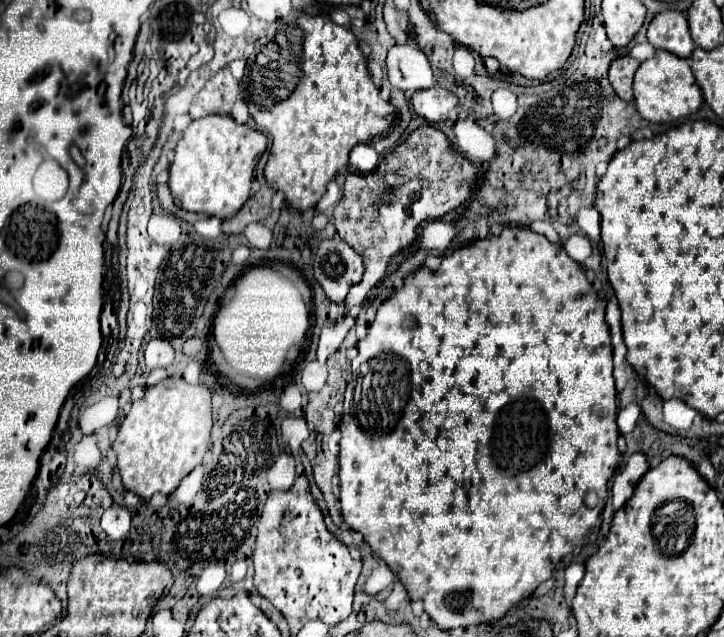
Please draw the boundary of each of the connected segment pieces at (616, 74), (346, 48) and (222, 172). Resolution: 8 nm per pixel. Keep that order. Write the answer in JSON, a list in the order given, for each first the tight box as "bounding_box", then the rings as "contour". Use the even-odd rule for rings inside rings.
[{"bounding_box":[610,55,640,101],"contour":[[[630,55],[618,57],[610,65],[610,85],[614,87],[616,95],[620,99],[624,99],[624,101],[634,99],[634,95],[632,95],[632,79],[634,79],[634,73],[636,73],[638,67],[640,67],[640,61],[636,61]]]},{"bounding_box":[240,11,396,211],"contour":[[[292,11],[288,17],[278,19],[268,29],[266,39],[254,45],[254,55],[248,55],[240,91],[256,127],[272,135],[272,149],[264,169],[266,181],[272,181],[298,211],[306,211],[320,201],[328,181],[338,175],[340,167],[348,165],[348,153],[354,145],[370,143],[386,135],[396,119],[394,105],[380,95],[380,89],[370,79],[368,61],[358,39],[328,15]]]},{"bounding_box":[170,115,266,219],"contour":[[[208,115],[192,121],[178,141],[176,157],[170,165],[174,203],[184,211],[216,215],[220,219],[234,217],[250,195],[254,169],[266,145],[264,133],[248,125],[236,125],[230,115]]]}]

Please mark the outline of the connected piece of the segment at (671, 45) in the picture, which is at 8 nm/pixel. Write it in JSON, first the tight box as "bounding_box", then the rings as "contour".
{"bounding_box":[648,11,694,59],"contour":[[[678,11],[658,13],[648,27],[648,41],[654,49],[670,51],[682,59],[694,51],[694,41],[688,31],[688,21]]]}

